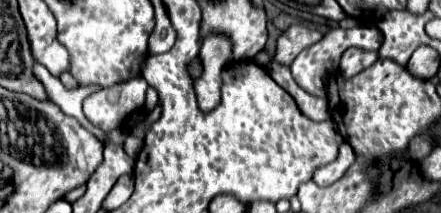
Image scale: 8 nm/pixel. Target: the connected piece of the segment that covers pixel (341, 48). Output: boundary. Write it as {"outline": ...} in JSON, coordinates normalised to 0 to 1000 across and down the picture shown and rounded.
{"outline":[[[803,127],[803,136],[753,136],[748,155],[735,164],[730,192],[712,202],[707,221],[689,230],[671,286],[662,296],[662,352],[667,352],[667,380],[698,437],[717,446],[717,455],[735,455],[739,446],[739,371],[744,352],[766,324],[766,296],[771,296],[771,268],[776,249],[798,221],[798,211],[812,211],[816,230],[862,230],[866,211],[866,155],[853,136],[853,127]]]}

